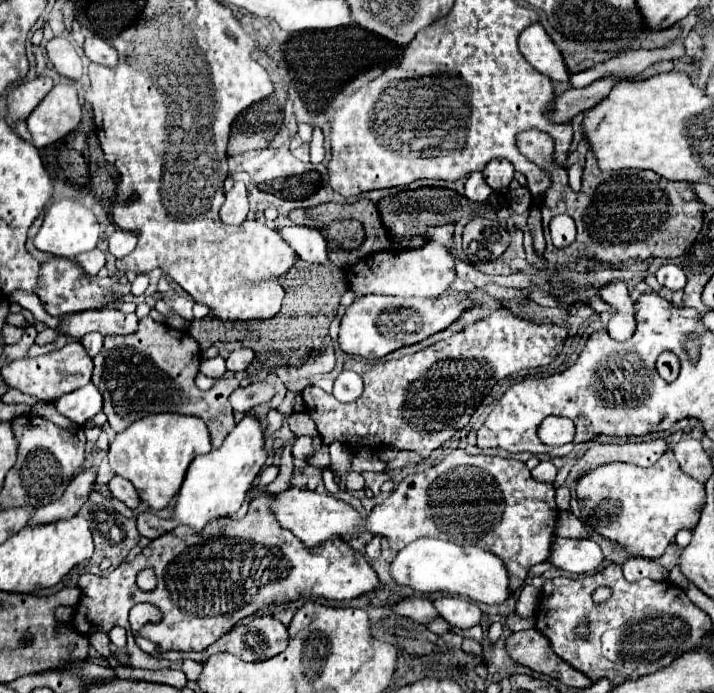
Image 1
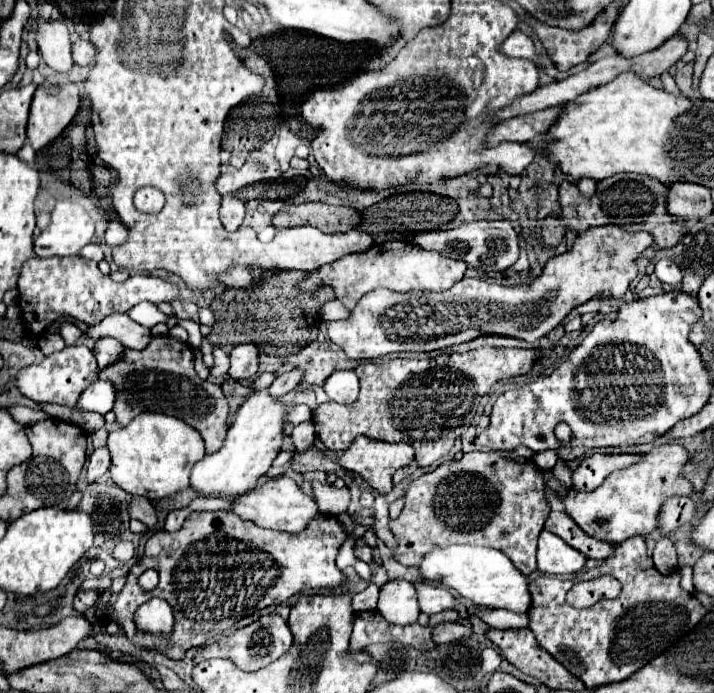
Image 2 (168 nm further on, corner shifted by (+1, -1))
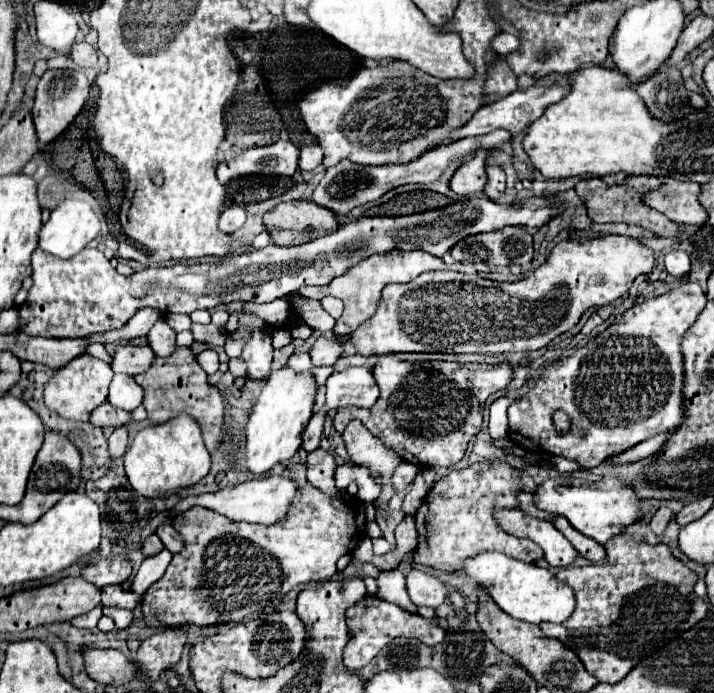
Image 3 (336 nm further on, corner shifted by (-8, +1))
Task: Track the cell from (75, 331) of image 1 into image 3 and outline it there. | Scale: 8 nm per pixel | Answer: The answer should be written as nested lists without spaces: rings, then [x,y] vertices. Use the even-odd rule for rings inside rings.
[[[158,320],[148,332],[148,346],[156,356],[170,356],[176,348],[176,332],[164,320]]]

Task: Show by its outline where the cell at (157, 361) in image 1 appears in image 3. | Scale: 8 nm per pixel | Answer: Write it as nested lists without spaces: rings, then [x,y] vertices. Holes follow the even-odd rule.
[[[176,348],[166,358],[156,356],[146,372],[134,376],[134,380],[144,388],[142,406],[146,408],[148,420],[152,424],[166,422],[170,420],[170,416],[178,412],[186,412],[194,416],[194,420],[202,426],[206,448],[214,452],[220,446],[220,438],[224,430],[224,394],[216,386],[208,384],[206,378],[208,378],[206,372],[200,368],[190,348]]]

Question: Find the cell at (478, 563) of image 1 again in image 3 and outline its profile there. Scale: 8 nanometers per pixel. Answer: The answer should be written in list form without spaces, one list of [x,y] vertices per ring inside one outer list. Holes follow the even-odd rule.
[[[498,550],[480,552],[476,556],[466,558],[458,572],[470,578],[474,586],[482,586],[488,596],[512,618],[526,620],[532,624],[540,624],[542,620],[562,622],[574,612],[574,594],[570,592],[568,584],[556,580],[554,574],[546,568],[516,560]]]

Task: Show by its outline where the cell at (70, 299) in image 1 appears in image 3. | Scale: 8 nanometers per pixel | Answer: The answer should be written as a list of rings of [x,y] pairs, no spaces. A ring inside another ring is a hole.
[[[474,196],[474,198],[464,198],[458,200],[446,208],[440,210],[428,210],[420,214],[410,214],[410,216],[374,216],[374,218],[358,218],[348,224],[342,224],[334,234],[316,238],[312,242],[306,242],[302,246],[266,246],[262,250],[252,250],[244,252],[238,256],[230,256],[222,262],[214,264],[198,264],[198,266],[186,266],[186,264],[174,264],[174,266],[164,266],[164,268],[146,268],[142,272],[134,272],[132,276],[122,276],[112,268],[110,260],[104,256],[102,250],[98,248],[84,248],[76,256],[62,260],[52,254],[46,254],[44,250],[36,250],[32,254],[32,288],[28,292],[28,298],[22,306],[18,306],[20,314],[20,332],[28,336],[44,336],[44,338],[84,338],[88,334],[96,332],[108,332],[122,328],[138,308],[144,306],[154,306],[162,310],[164,314],[170,312],[180,312],[180,314],[190,314],[194,310],[210,310],[216,308],[218,304],[226,304],[232,300],[240,302],[272,302],[276,298],[288,296],[292,292],[298,292],[302,286],[308,284],[328,284],[334,276],[340,276],[346,268],[358,264],[366,256],[378,254],[378,252],[388,252],[390,248],[420,248],[424,252],[430,252],[432,256],[442,256],[448,252],[458,240],[480,234],[480,232],[490,232],[498,230],[504,226],[544,226],[552,216],[556,216],[562,210],[562,206],[554,206],[552,198],[530,198],[524,200],[522,206],[502,206],[486,196]]]

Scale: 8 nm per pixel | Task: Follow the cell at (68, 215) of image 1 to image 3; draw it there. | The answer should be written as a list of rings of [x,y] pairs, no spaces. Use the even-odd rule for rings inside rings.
[[[68,198],[64,200],[58,208],[52,210],[50,214],[50,220],[42,226],[40,230],[40,242],[38,246],[58,258],[72,258],[74,254],[78,254],[82,248],[98,248],[103,250],[107,248],[100,243],[101,238],[97,238],[95,247],[86,247],[96,236],[100,234],[100,220],[98,216],[94,214],[94,210],[90,208],[90,204],[86,204],[84,200],[74,200],[74,198]]]

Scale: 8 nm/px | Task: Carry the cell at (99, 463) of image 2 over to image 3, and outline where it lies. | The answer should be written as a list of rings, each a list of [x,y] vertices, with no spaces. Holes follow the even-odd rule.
[[[124,426],[116,428],[112,432],[112,436],[108,438],[108,452],[110,452],[110,458],[114,460],[120,460],[126,452],[126,446],[128,446],[128,432]]]

